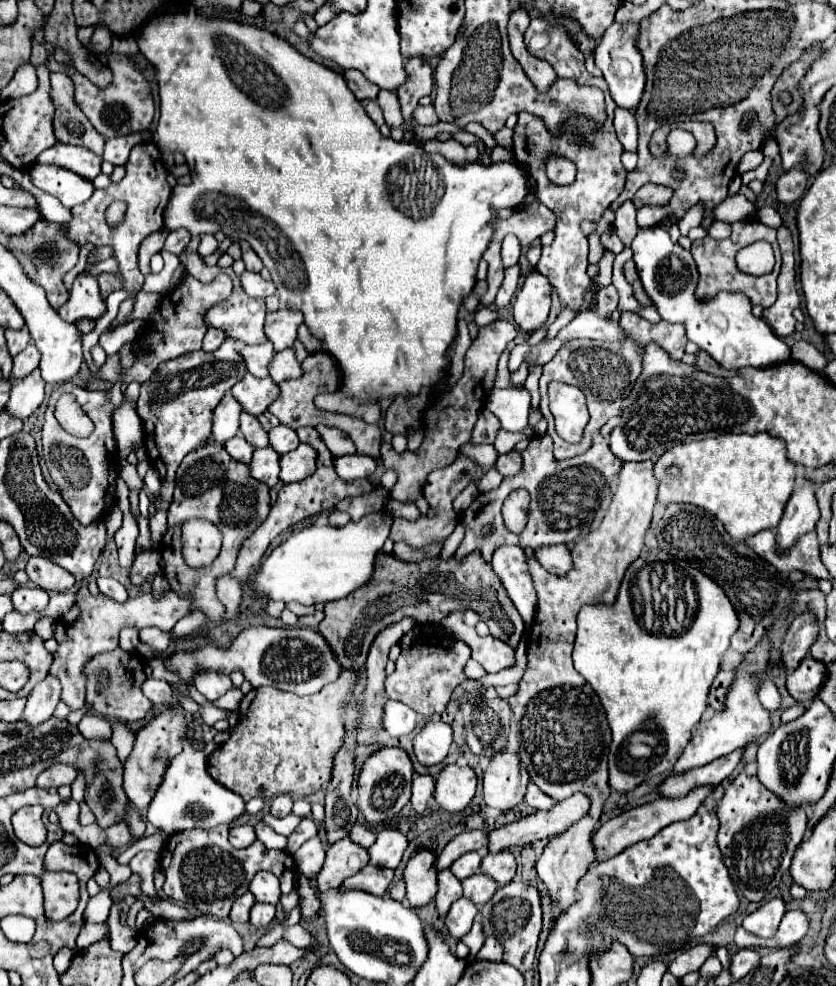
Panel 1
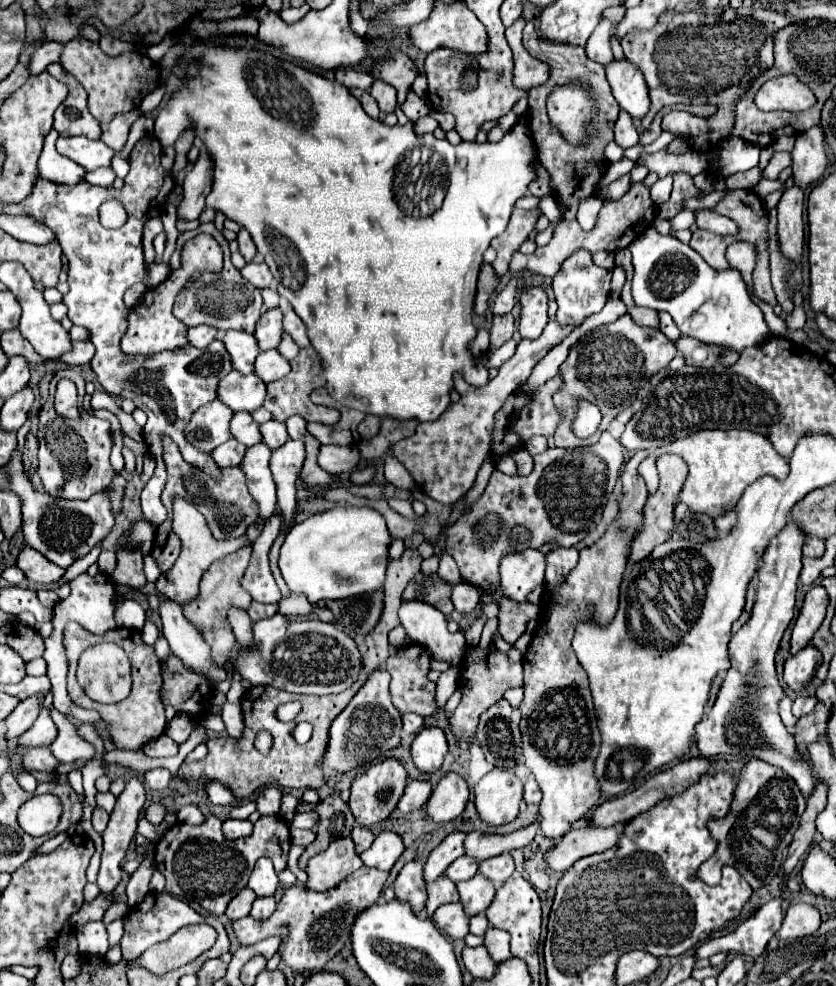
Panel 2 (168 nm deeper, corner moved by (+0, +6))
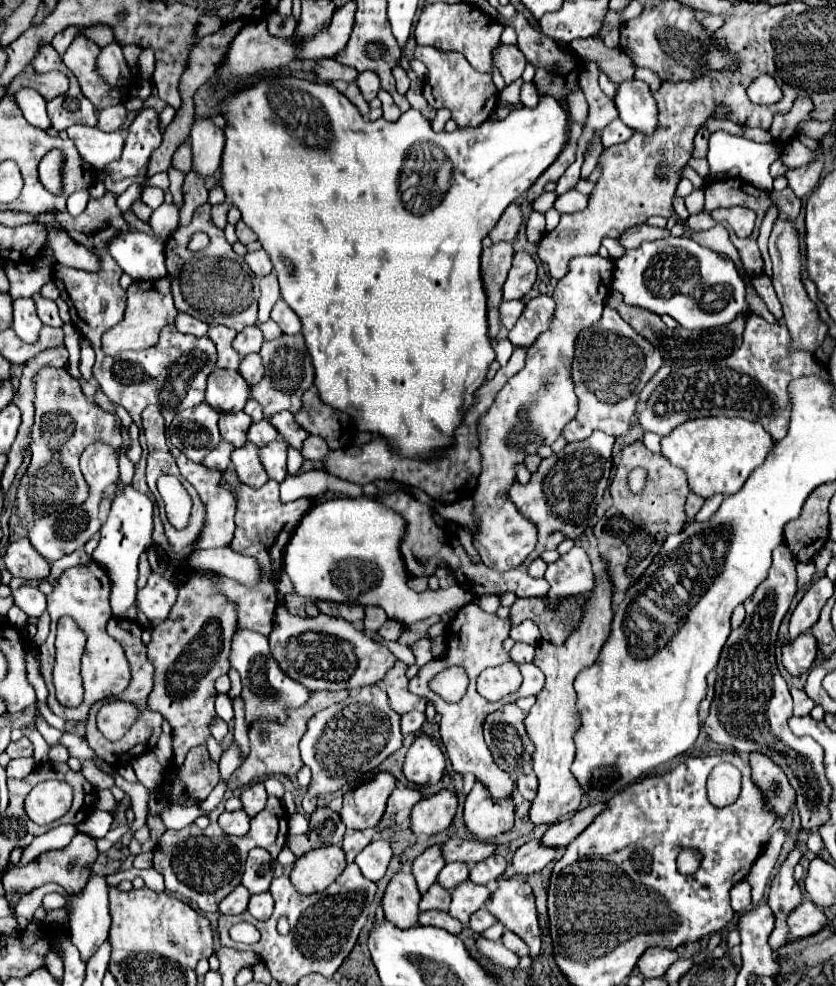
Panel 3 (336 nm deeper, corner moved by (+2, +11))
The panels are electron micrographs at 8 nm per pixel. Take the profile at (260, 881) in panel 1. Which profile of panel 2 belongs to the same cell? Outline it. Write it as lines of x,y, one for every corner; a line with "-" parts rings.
259,858
247,886
257,896
273,896
277,884
279,884
279,878
277,878
277,872
273,870
271,860
269,858

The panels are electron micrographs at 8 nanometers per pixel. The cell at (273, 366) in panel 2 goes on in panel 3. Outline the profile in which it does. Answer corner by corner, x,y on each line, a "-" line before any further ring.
259,353
245,355
243,361
241,361
241,367
239,367
239,373
245,377
247,383
251,383
251,385
259,383
263,379
263,375
265,375
265,367
263,367
261,355

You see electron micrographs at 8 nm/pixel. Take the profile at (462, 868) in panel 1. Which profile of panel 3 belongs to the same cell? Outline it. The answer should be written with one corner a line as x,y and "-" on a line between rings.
455,861
455,863
447,863
441,873
437,875
437,883
441,883
445,889
453,889
455,885
459,885
461,881
469,879
469,865

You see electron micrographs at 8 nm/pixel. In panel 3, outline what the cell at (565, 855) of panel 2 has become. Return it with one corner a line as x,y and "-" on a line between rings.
527,841
515,851
513,865
511,869
507,869
505,875
513,875
513,873
527,875
527,873
541,871
543,867
547,867
551,861
557,859
557,853
559,853
557,847
547,847
541,841

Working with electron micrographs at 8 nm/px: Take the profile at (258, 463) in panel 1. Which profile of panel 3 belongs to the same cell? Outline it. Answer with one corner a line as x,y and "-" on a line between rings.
245,443
243,447
235,449
233,455
231,455
231,461
233,461
233,467
235,467
239,479
245,485
249,485
253,489
259,489
259,487
263,487
269,481
267,471
261,465
257,445

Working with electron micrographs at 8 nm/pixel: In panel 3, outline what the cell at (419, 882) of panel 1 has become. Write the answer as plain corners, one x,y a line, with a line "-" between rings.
407,871
395,873
383,895
385,917
403,929
417,925
419,899
421,899
421,893
417,889
415,877

